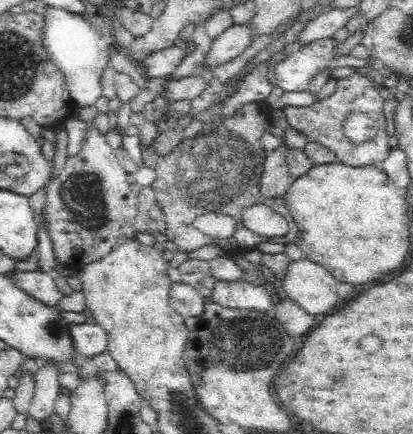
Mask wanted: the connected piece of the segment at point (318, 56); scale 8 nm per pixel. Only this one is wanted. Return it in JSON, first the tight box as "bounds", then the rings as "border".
{"bounds":[274,39,335,92],"border":[[[318,39],[304,43],[298,51],[274,65],[276,86],[283,92],[308,91],[310,77],[328,66],[335,58],[334,39]]]}

